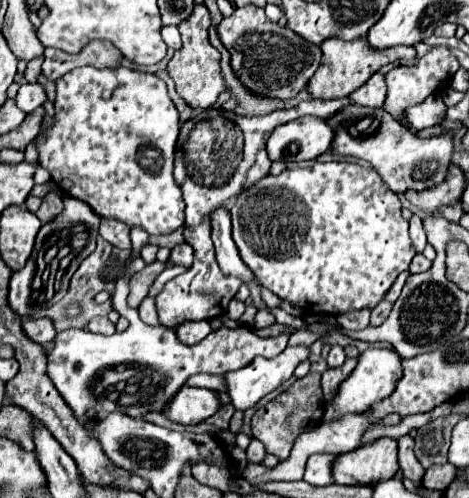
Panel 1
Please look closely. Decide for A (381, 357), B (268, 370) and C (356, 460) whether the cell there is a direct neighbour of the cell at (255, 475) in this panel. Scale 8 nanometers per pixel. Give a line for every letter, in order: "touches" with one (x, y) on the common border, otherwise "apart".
A: touches (344, 416)
B: apart
C: touches (348, 451)

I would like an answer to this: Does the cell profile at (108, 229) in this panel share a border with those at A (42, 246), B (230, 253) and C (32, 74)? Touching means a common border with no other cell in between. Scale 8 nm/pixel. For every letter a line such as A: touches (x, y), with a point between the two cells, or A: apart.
A: touches (99, 226)
B: apart
C: apart

